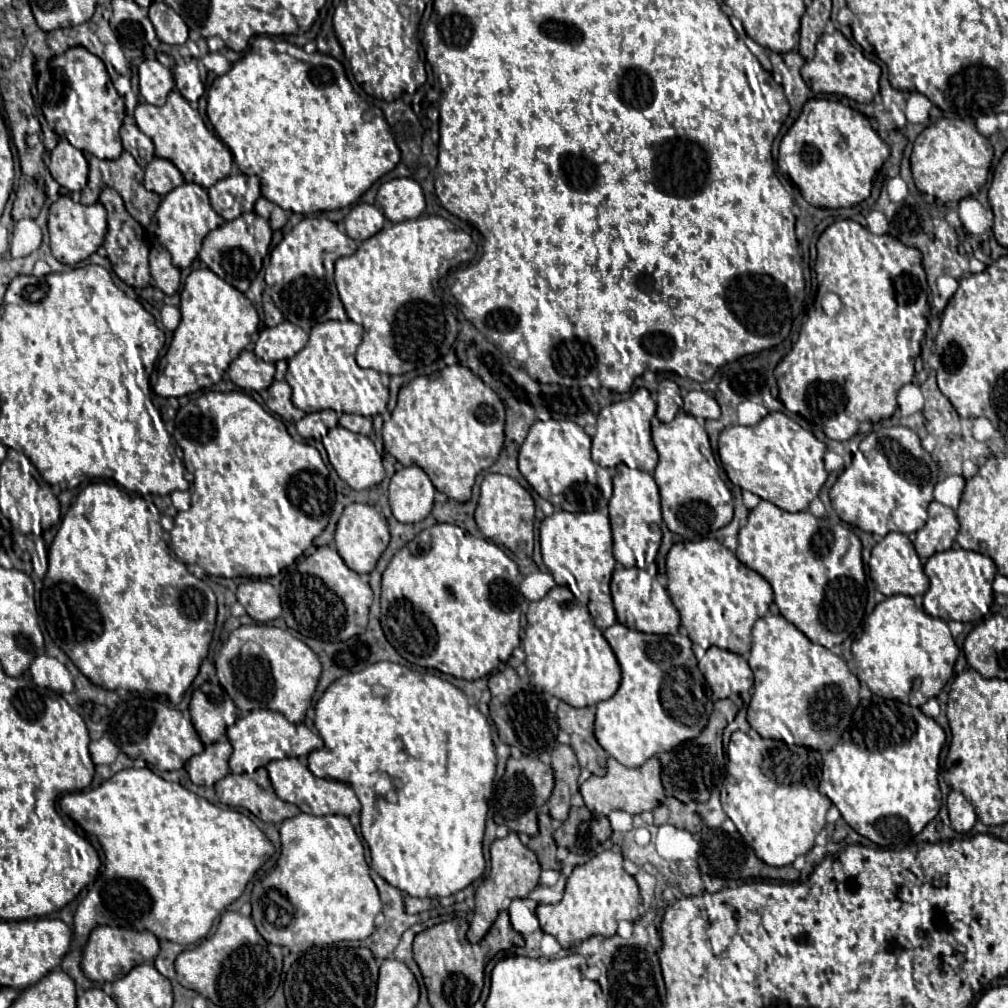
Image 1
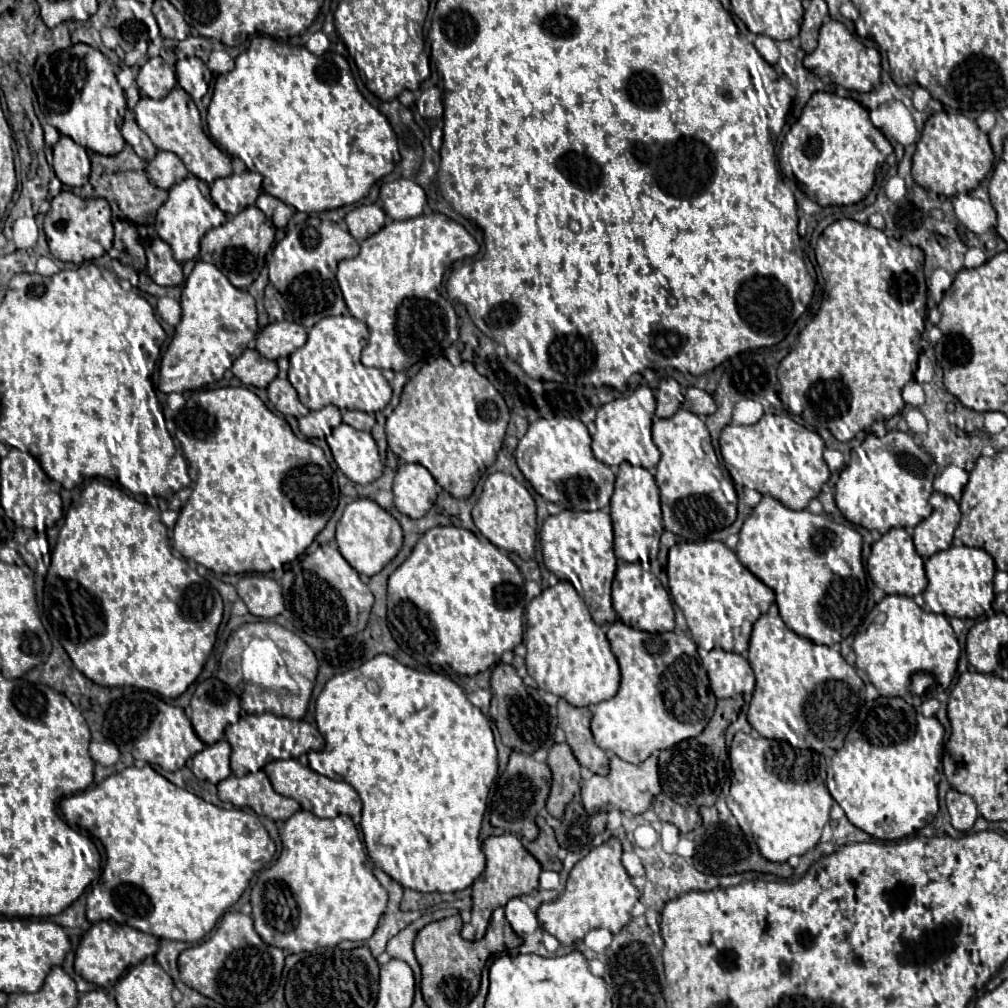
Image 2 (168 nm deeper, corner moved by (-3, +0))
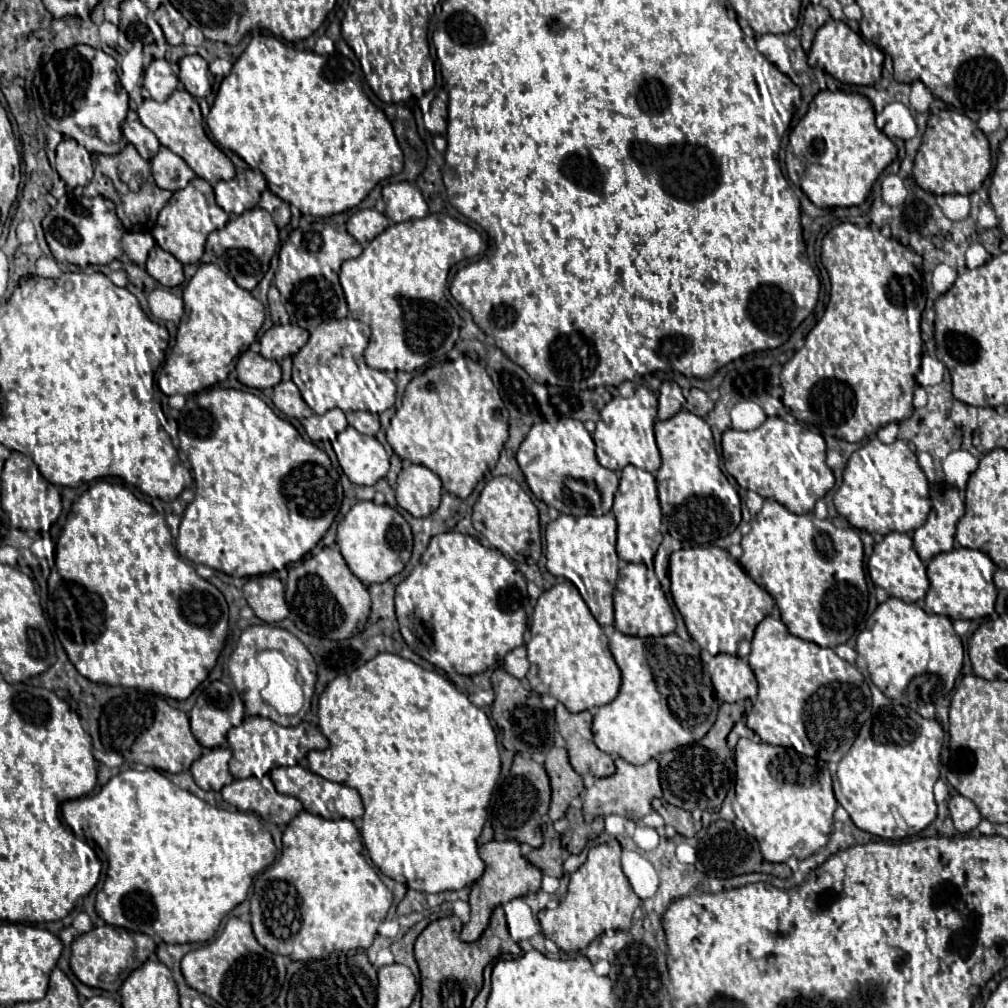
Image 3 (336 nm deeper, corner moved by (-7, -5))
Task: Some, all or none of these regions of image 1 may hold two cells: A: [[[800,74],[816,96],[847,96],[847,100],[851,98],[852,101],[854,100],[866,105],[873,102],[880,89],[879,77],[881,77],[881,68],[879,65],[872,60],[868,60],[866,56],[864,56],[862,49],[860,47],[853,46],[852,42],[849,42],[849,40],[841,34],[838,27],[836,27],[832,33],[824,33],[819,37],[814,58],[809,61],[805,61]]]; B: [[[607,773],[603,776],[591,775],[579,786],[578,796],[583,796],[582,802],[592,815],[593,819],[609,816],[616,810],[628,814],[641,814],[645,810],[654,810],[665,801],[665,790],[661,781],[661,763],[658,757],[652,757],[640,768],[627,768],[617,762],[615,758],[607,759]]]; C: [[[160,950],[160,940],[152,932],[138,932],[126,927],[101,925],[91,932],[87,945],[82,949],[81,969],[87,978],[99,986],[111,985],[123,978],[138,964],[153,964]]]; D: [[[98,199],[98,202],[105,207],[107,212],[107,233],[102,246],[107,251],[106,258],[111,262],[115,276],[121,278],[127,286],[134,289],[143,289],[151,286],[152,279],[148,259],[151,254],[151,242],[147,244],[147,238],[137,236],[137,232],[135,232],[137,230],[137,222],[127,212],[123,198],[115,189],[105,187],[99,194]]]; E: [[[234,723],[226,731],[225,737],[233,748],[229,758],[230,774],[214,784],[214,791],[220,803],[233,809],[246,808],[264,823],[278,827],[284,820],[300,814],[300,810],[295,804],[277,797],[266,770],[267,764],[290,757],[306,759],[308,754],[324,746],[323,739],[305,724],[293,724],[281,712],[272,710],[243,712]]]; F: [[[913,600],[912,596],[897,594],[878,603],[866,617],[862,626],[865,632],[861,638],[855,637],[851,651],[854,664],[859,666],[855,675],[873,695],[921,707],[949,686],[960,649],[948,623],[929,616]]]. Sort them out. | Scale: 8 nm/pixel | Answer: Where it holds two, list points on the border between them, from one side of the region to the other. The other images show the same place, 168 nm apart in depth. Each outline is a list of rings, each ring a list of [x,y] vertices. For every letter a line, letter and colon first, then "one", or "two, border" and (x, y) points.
A: one
B: one
C: one
D: one
E: two, border (265, 767), (260, 766), (252, 774), (246, 772), (230, 773)
F: one

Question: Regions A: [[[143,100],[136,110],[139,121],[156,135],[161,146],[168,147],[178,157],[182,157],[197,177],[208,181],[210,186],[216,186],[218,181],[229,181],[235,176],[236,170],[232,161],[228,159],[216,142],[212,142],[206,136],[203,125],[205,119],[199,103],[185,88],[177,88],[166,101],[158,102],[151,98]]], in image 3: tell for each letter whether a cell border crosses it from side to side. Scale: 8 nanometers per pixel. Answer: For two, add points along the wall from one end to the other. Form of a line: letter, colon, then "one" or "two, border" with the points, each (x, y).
A: one

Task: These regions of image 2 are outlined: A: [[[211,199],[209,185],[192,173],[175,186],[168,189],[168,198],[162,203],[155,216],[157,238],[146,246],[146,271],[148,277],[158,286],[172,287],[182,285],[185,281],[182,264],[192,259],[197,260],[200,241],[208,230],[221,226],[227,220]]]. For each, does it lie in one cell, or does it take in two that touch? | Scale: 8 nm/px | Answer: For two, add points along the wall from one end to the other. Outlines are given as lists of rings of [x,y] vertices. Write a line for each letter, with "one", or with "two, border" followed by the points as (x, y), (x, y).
A: two, border (157, 237), (160, 237), (169, 246), (173, 257), (182, 263)

